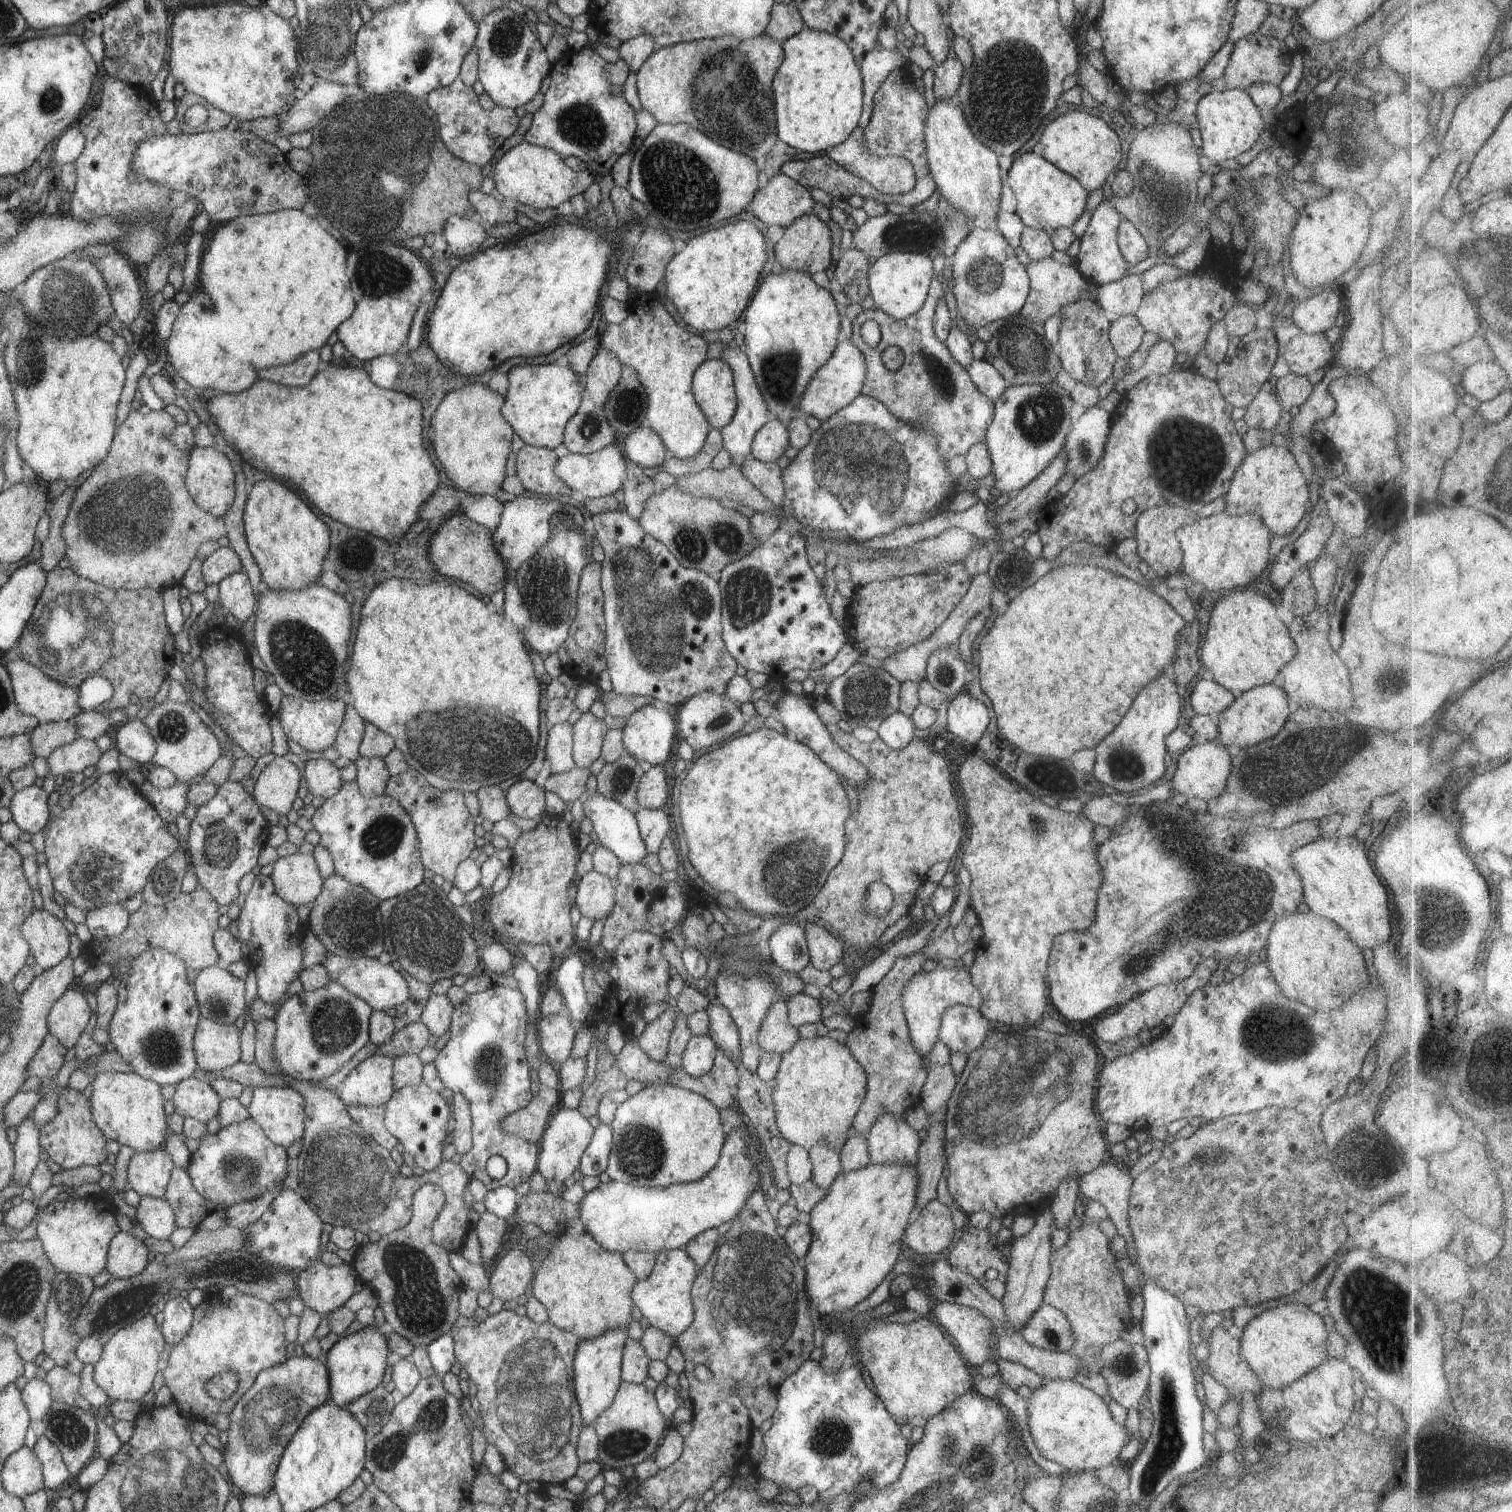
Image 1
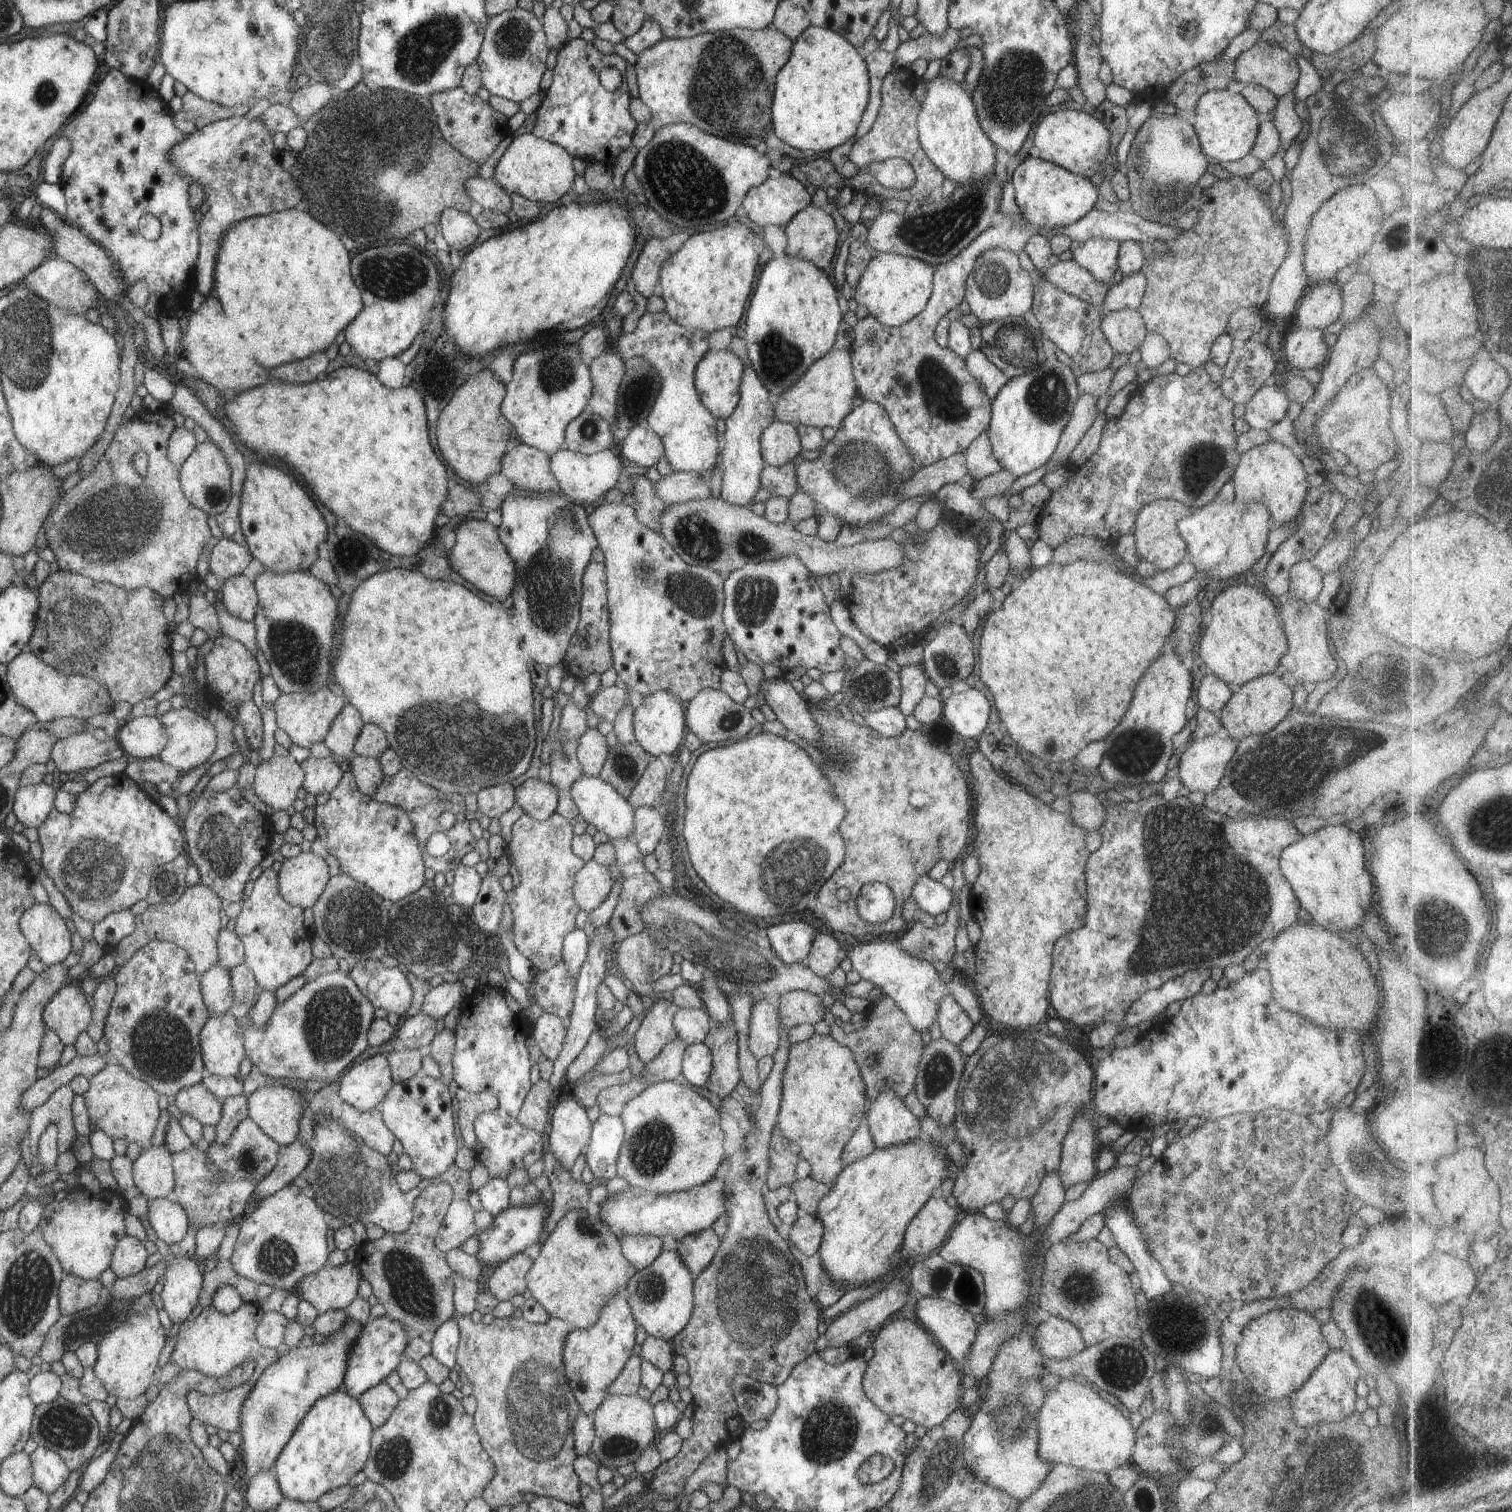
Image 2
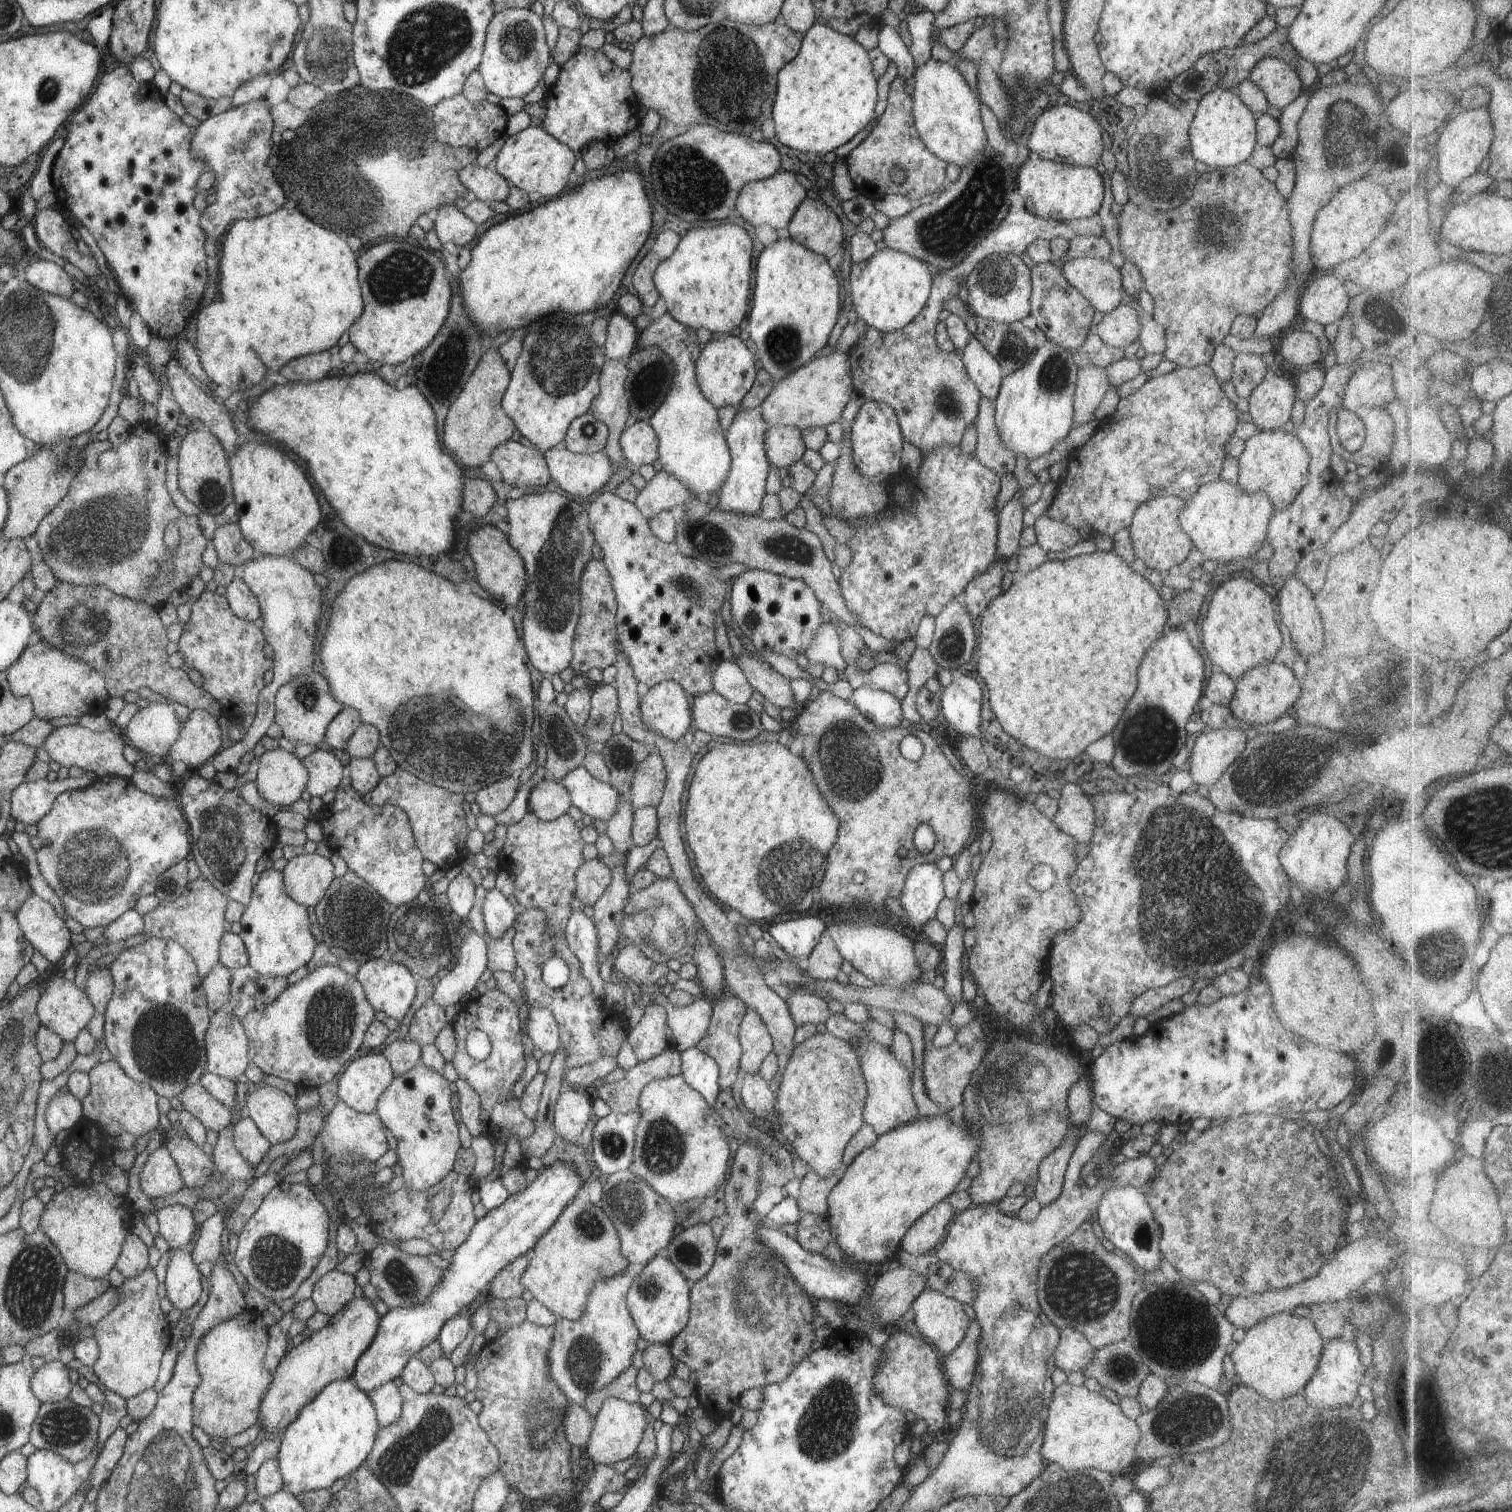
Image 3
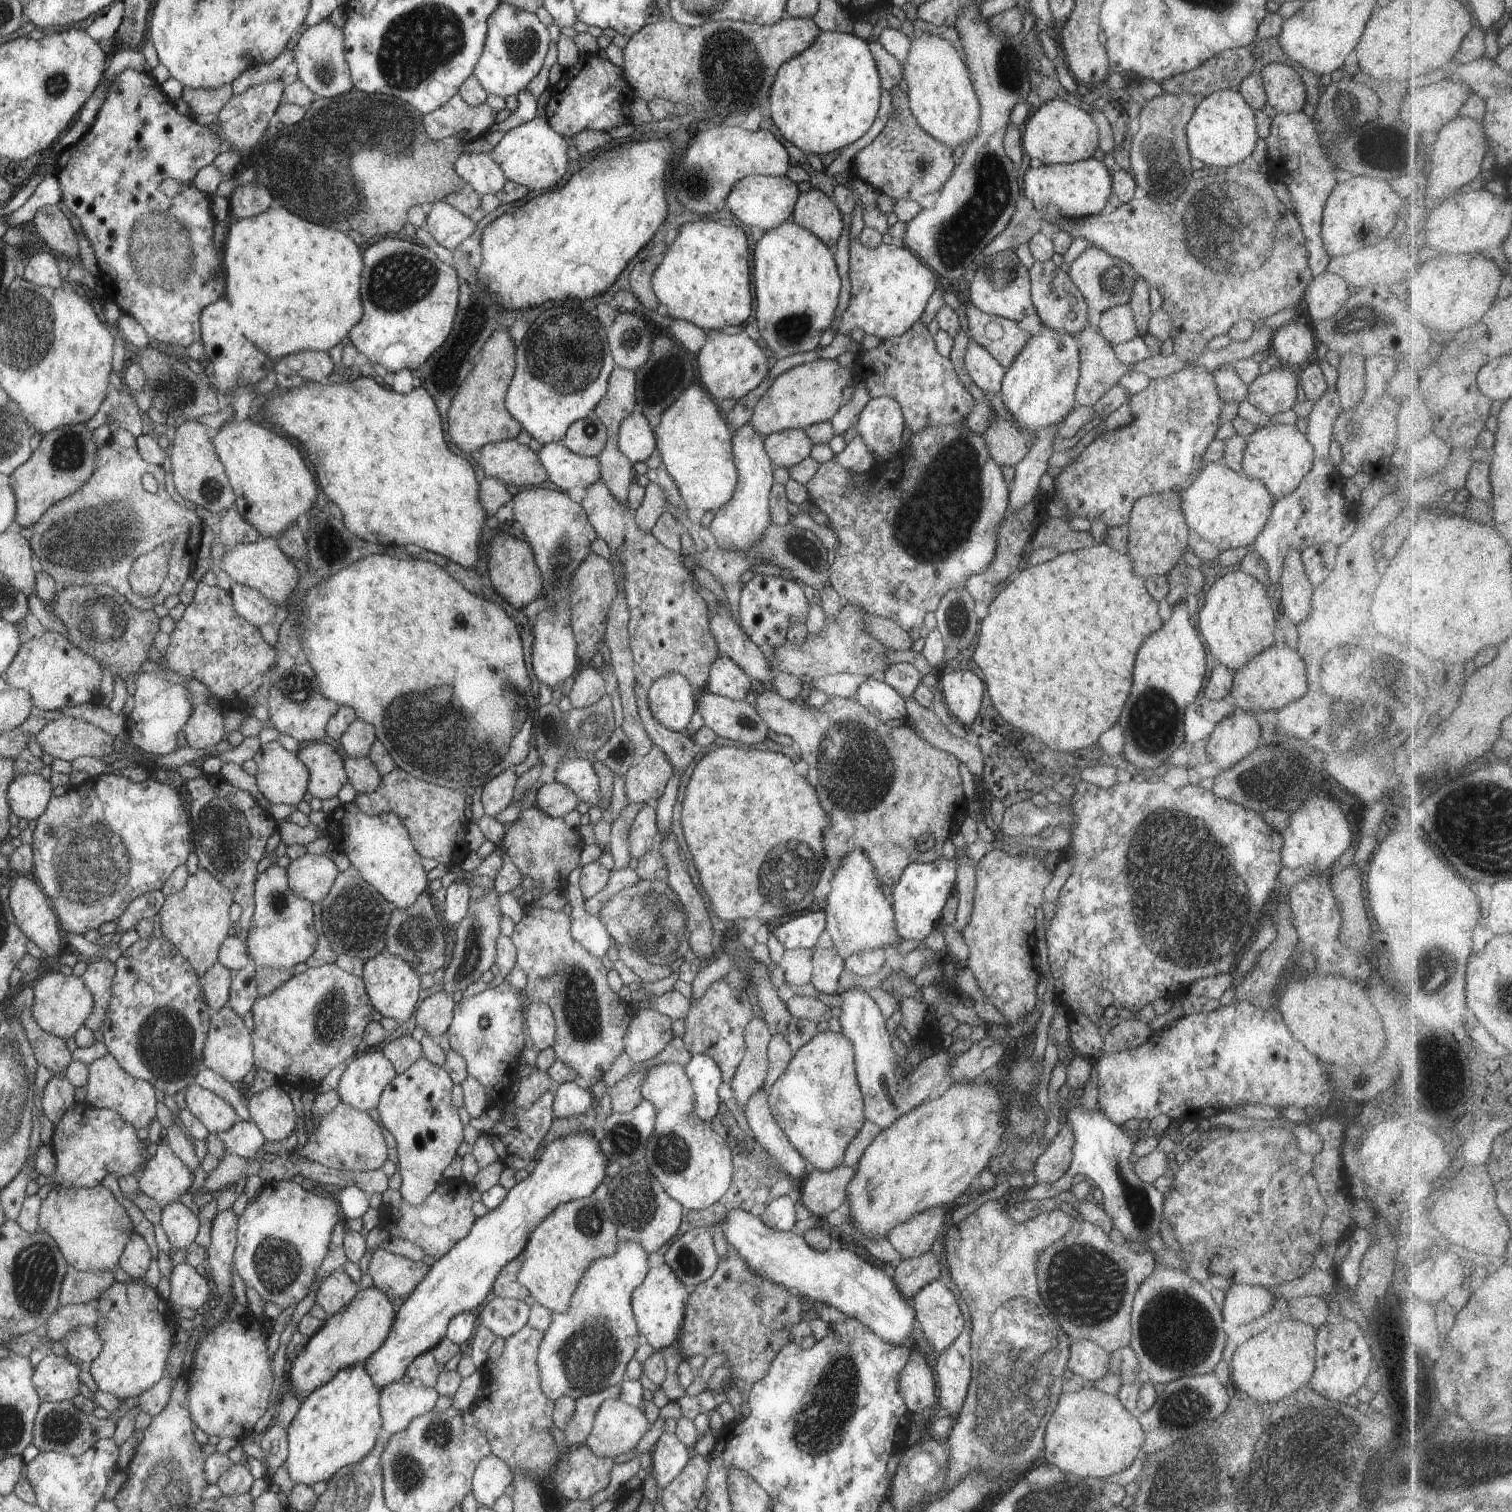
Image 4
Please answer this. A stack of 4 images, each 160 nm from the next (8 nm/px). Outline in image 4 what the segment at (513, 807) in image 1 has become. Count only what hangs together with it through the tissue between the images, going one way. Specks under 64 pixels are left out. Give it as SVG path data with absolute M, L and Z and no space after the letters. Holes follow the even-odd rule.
M558 781L542 785L529 801L554 819L564 817L579 804L575 791Z

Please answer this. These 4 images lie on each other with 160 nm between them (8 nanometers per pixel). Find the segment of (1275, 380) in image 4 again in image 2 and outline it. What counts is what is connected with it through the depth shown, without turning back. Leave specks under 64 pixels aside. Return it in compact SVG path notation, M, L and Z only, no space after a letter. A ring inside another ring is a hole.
M1262 385L1252 400L1245 404L1243 417L1252 429L1267 431L1286 416L1288 404L1283 387Z

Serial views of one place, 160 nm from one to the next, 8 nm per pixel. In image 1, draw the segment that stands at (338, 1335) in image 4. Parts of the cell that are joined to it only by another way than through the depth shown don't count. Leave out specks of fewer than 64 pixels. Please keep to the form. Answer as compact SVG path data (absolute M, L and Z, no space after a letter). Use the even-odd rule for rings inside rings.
M306 1354L290 1356L286 1362L260 1372L255 1384L239 1398L238 1404L229 1414L229 1439L222 1450L224 1469L232 1479L232 1484L247 1496L263 1497L270 1493L274 1489L275 1472L284 1449L290 1444L291 1438L298 1432L308 1413L328 1402L329 1394L330 1372L323 1359L313 1359Z

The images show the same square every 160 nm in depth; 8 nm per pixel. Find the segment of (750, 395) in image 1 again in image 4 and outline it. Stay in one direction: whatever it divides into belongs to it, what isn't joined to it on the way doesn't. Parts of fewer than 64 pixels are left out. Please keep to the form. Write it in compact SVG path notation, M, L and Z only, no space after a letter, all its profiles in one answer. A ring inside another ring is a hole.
M749 422L735 429L732 434L732 450L738 471L738 480L732 498L714 512L709 527L715 538L715 546L722 550L747 551L772 523L769 510L769 496L774 484L775 466L765 451L765 437Z

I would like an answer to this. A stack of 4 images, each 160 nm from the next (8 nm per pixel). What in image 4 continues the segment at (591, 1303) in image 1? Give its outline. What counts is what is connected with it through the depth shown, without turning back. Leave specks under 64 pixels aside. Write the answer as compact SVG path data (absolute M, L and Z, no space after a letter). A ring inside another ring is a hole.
M594 1196L576 1199L558 1206L555 1212L531 1234L530 1240L522 1252L524 1260L517 1279L522 1286L529 1290L529 1294L532 1295L536 1303L551 1311L565 1313L569 1309L571 1298L588 1268L597 1258L609 1257L617 1253L619 1243L617 1228L609 1218L606 1218L604 1211L602 1202Z

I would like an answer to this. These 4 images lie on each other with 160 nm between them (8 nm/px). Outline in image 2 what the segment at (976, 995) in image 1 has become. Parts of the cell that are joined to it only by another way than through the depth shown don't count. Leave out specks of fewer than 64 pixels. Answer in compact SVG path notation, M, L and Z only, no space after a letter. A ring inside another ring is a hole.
M886 940L857 941L852 950L847 952L854 970L859 972L861 978L870 980L878 986L884 994L888 995L904 1012L908 1022L920 1034L929 1030L932 1023L937 1020L940 1001L944 997L954 997L956 1002L968 1013L976 1023L982 1020L983 1008L976 996L974 988L964 984L964 974L956 972L949 980L940 977L941 969L935 969L933 963L923 961L902 951L900 945Z

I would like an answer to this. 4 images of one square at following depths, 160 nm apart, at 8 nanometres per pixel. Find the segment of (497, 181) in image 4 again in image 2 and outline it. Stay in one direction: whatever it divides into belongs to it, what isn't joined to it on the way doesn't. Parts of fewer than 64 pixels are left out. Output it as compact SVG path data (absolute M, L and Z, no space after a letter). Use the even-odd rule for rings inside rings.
M472 177L466 181L466 189L469 197L480 204L483 210L495 213L508 214L512 210L512 197L499 184L492 179Z

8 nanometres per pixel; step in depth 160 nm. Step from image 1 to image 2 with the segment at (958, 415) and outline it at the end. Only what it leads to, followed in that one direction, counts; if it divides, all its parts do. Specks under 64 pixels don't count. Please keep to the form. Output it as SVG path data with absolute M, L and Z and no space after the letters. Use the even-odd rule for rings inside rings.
M1092 209L1078 222L1053 230L1034 226L1022 216L1020 219L1006 218L1001 226L981 232L958 256L935 266L930 298L925 309L912 320L897 327L884 326L870 314L858 320L853 327L853 342L849 349L857 394L863 400L881 404L888 411L899 437L918 466L925 467L949 456L964 454L989 427L991 403L984 387L967 369L965 359L935 341L935 330L938 321L962 302L975 260L992 247L1002 247L1018 254L1035 234L1048 238L1066 235L1078 242L1093 237L1116 239L1119 243L1135 240L1149 247L1157 240L1170 243L1182 233L1176 224L1164 226L1130 211L1106 213Z

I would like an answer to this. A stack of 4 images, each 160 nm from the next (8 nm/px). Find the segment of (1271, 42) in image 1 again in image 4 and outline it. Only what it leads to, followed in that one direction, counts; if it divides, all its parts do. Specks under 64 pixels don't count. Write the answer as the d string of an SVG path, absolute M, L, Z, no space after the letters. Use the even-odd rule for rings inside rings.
M1270 63L1259 72L1264 83L1267 101L1278 113L1295 113L1303 109L1306 89L1301 76L1282 63Z

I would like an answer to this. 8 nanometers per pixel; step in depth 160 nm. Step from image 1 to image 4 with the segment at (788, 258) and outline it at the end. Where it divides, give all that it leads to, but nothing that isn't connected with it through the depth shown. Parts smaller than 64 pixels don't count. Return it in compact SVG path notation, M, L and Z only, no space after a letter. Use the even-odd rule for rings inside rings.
M814 188L800 193L790 220L816 235L828 248L837 243L845 229L844 216L833 199Z

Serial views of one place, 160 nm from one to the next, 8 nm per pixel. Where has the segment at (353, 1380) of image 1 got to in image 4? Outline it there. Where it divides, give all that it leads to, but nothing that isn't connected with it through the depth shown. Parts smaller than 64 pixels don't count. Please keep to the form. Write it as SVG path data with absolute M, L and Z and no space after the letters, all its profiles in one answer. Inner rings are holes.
M590 1128L588 1135L586 1133L570 1133L549 1143L546 1150L544 1149L540 1153L540 1159L537 1160L536 1167L528 1178L516 1183L514 1188L507 1191L500 1206L479 1217L471 1232L432 1265L431 1270L420 1282L415 1292L400 1306L399 1312L395 1316L395 1324L391 1328L387 1340L363 1362L367 1373L371 1375L372 1382L381 1389L399 1381L406 1374L408 1365L416 1357L427 1353L446 1338L447 1326L456 1316L460 1313L474 1313L476 1308L484 1302L484 1298L494 1289L495 1281L498 1280L502 1270L523 1252L531 1234L555 1212L558 1206L592 1196L598 1185L607 1181L608 1178L604 1170L609 1163L599 1147L599 1142L596 1142L592 1136Z

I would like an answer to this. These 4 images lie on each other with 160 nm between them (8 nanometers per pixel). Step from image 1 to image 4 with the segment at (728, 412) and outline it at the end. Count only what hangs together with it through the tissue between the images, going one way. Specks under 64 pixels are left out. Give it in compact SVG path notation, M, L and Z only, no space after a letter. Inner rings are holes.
M707 331L706 344L696 355L699 381L704 389L718 402L737 401L754 390L768 376L769 352L756 346L745 333L727 335L722 331Z

